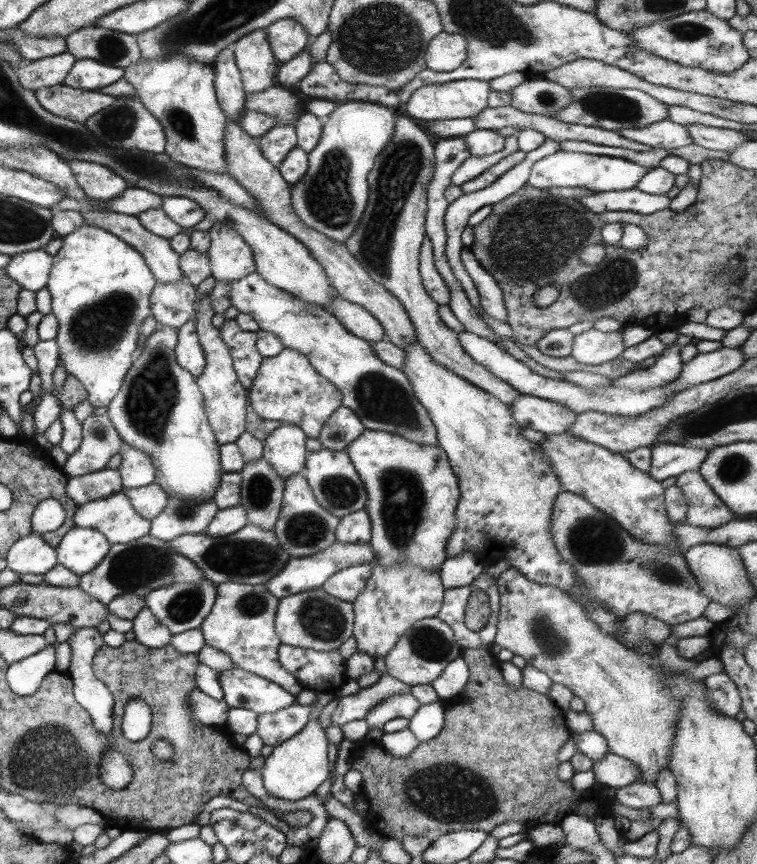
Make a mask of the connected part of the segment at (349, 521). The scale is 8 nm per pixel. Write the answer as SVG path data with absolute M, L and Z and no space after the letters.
M361 509L339 518L334 538L340 544L365 545L370 542L371 524L367 513Z

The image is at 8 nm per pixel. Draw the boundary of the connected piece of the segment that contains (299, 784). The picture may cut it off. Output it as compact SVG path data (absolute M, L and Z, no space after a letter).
M317 691L316 698L312 702L309 721L303 725L297 734L273 747L271 754L264 758L263 766L259 769L263 786L269 796L281 798L287 802L295 802L313 794L319 784L323 783L330 775L331 763L327 760L327 737L319 725L319 712L321 708L334 698L334 692Z

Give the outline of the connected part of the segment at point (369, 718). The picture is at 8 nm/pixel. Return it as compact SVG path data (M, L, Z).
M399 693L379 701L367 711L364 719L368 728L381 728L385 722L389 722L393 718L409 720L419 705L419 701L411 693Z

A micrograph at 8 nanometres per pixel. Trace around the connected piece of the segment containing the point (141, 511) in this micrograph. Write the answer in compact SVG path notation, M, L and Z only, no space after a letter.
M155 483L139 488L122 487L122 492L129 499L133 510L145 520L155 518L167 504L167 494Z

